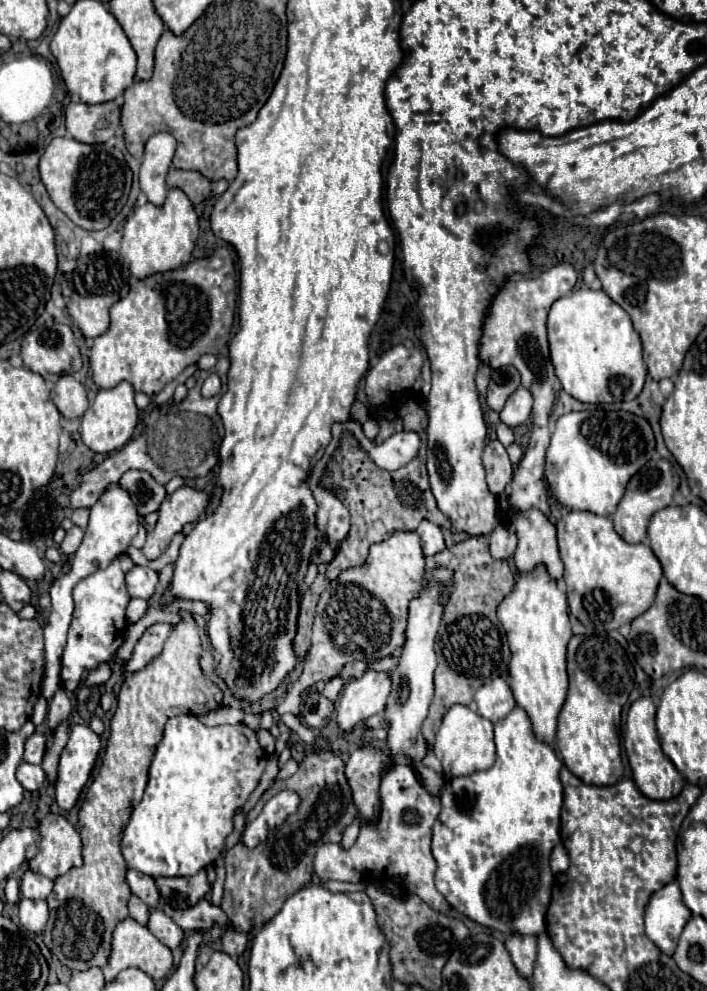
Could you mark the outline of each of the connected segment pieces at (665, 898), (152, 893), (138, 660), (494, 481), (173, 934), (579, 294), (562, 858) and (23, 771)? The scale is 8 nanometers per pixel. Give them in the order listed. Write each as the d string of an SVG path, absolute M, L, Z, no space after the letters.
M676 881L652 893L646 905L644 923L646 923L648 937L662 953L666 955L674 953L678 937L688 919L690 919L690 909L684 905Z
M128 871L126 881L128 881L132 893L136 897L140 897L148 907L158 905L160 893L158 893L158 887L156 887L156 883L154 883L154 879L150 875L144 875L144 873L138 873L138 871Z
M156 623L152 627L148 627L144 631L144 635L140 637L140 641L136 643L134 655L126 663L126 669L128 671L140 671L150 661L154 661L162 653L162 647L166 641L166 631L172 631L172 629L174 629L174 625L168 625L168 623Z
M498 439L490 441L486 445L484 455L482 455L482 463L486 469L486 483L488 483L490 491L494 495L500 495L512 479L512 463L508 459L504 445Z
M152 909L148 929L160 943L164 943L170 949L176 949L184 941L184 931L162 909Z
M576 289L558 299L548 313L550 361L562 389L582 403L632 401L644 387L642 343L628 313L604 291Z
M556 845L556 847L552 849L550 867L552 867L552 873L562 873L562 871L568 869L568 853L566 853L564 845Z
M22 763L16 771L16 777L22 783L22 787L28 791L36 791L46 783L44 769L40 765L32 765L32 763Z

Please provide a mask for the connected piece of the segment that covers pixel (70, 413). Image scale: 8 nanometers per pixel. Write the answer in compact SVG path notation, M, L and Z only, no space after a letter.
M62 375L52 389L52 401L66 419L80 419L88 409L88 395L72 375Z

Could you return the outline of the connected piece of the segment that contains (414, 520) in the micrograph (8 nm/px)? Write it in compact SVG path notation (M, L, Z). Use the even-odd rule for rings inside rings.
M406 399L406 405L400 405L400 407L410 407L410 429L416 431L422 439L420 453L412 461L410 473L370 473L370 479L364 479L364 481L368 481L368 485L348 485L348 489L344 489L342 503L348 507L348 511L352 515L352 527L340 547L340 553L332 559L332 563L328 565L328 569L324 573L326 579L330 579L330 581L336 579L342 571L346 571L350 567L364 565L370 545L388 539L394 531L416 531L416 527L422 519L428 519L428 521L440 525L442 529L452 529L452 523L438 509L436 499L430 489L430 483L428 483L426 459L424 459L426 457L426 433L424 433L426 411L414 399Z

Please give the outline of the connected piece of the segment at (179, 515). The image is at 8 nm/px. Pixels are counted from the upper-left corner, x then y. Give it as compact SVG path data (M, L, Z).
M186 485L168 495L158 509L158 523L154 531L148 533L146 545L142 547L144 555L148 559L160 557L168 549L172 537L180 533L186 523L196 523L200 519L210 501L210 493Z

